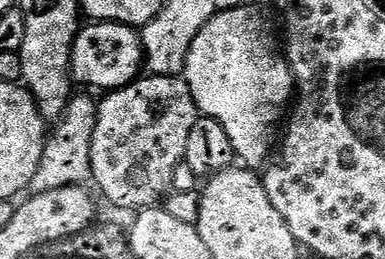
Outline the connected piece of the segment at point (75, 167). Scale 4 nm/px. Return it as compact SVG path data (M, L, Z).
M75 95L64 110L62 117L53 125L52 131L47 135L40 166L36 166L36 174L29 186L31 193L76 188L85 185L91 179L90 146L92 130L95 126L95 101L93 99L90 101L86 96Z

